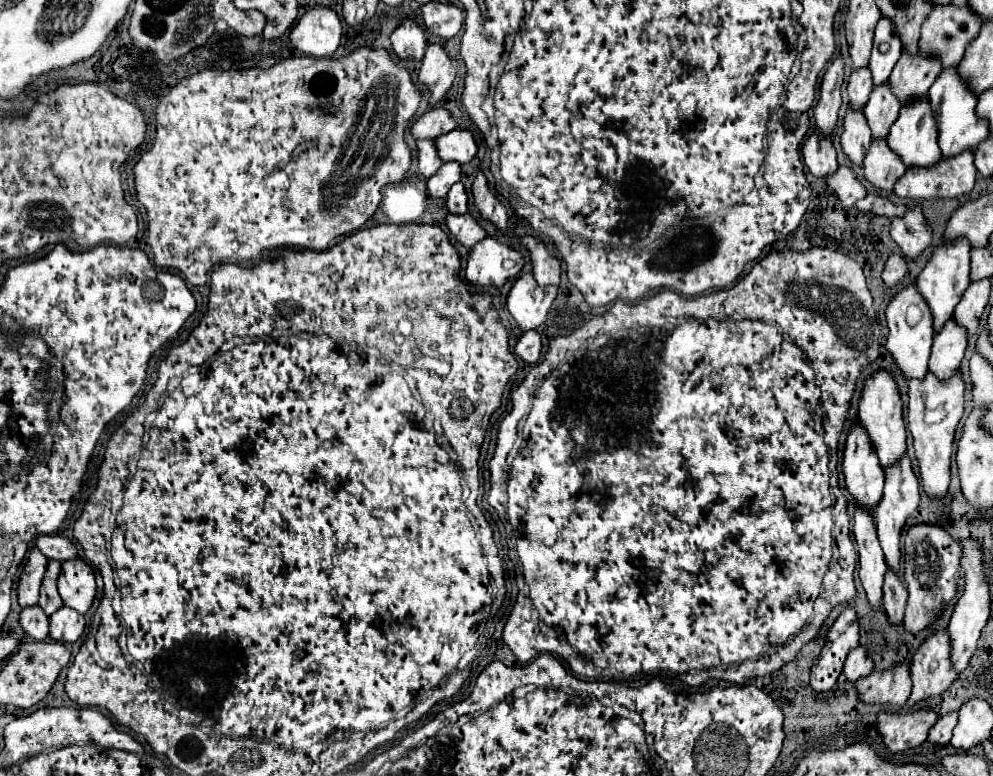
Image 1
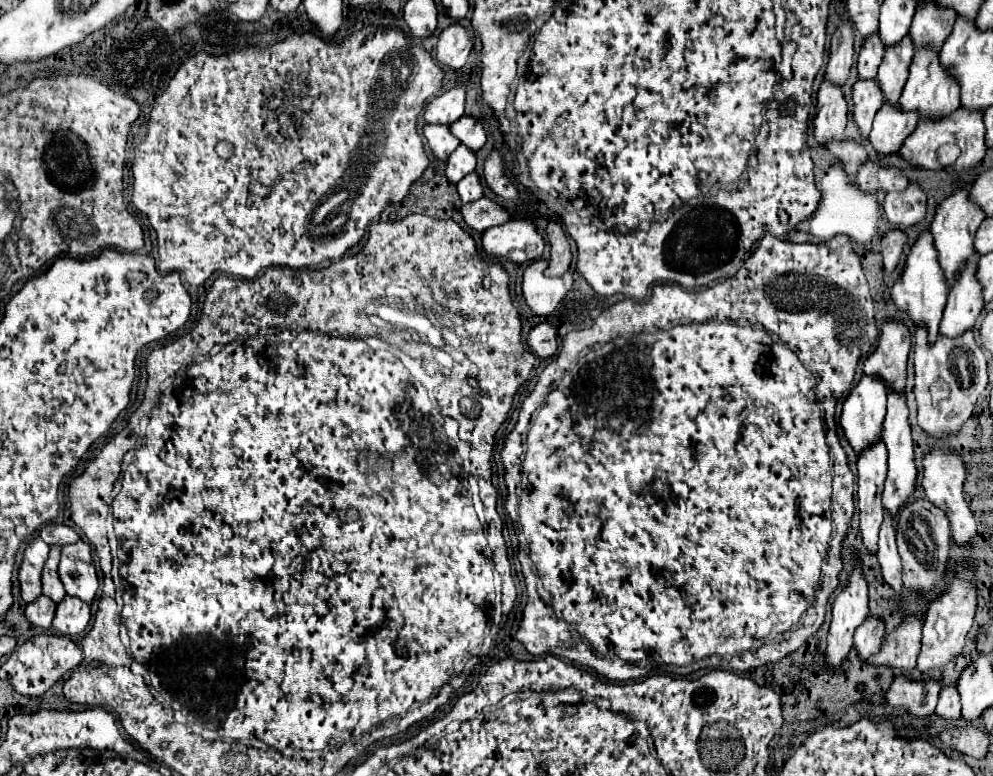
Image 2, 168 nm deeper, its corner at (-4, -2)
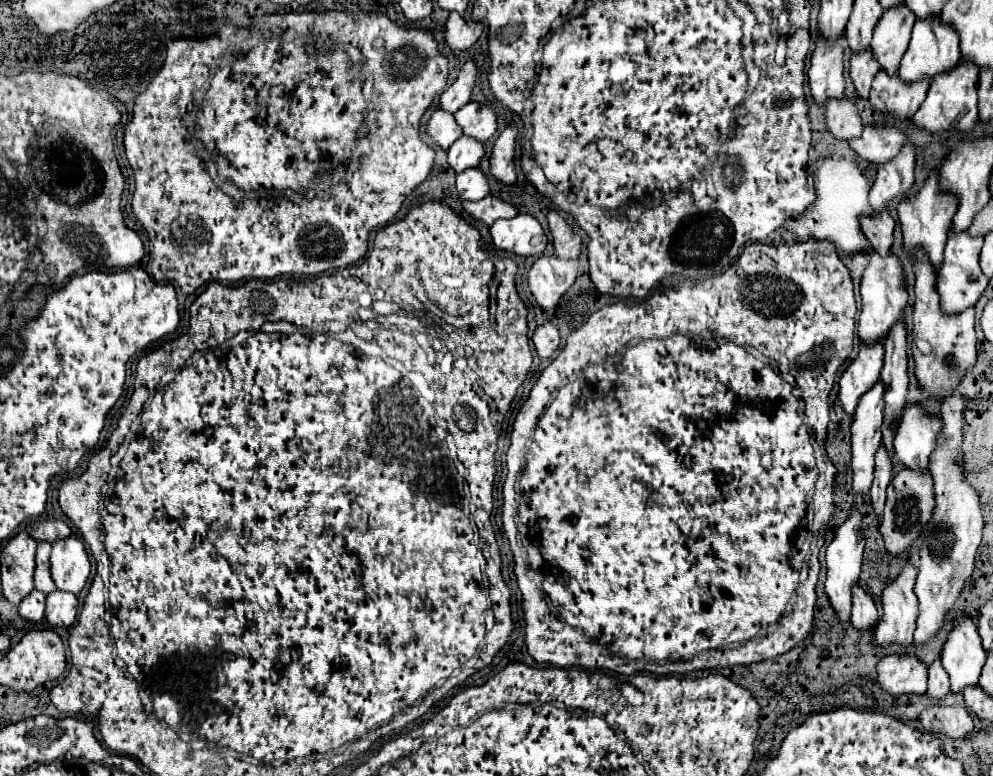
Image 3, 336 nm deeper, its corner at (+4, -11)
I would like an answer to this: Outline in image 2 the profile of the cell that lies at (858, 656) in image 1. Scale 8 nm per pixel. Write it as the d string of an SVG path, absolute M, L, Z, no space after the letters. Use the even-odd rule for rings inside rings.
M869 615L861 627L855 631L855 649L861 659L869 659L875 655L881 647L881 641L885 637L885 623L881 617Z

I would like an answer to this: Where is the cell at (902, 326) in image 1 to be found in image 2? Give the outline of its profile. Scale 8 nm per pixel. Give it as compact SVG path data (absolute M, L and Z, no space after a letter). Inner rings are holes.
M925 229L919 233L917 241L913 243L913 247L907 255L907 261L905 261L905 269L899 275L899 279L895 281L891 297L897 305L897 309L901 313L907 313L915 325L925 323L929 327L929 341L935 341L939 323L941 323L941 315L943 315L943 309L947 303L947 293L949 293L949 285L945 283L945 273L941 271L941 265L937 259L937 249L933 247L933 235L929 229Z

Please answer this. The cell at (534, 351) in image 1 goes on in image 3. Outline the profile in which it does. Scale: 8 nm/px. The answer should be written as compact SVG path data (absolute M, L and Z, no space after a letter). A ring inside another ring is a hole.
M551 322L539 326L533 334L533 344L537 348L539 358L549 360L553 356L553 352L559 348L559 330Z

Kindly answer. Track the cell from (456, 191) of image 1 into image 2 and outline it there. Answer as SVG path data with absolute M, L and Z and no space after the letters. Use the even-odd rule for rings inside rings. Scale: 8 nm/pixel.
M473 171L469 175L465 175L459 183L457 183L457 191L461 195L461 201L463 203L471 203L475 199L481 199L483 197L483 185L479 181L479 175Z

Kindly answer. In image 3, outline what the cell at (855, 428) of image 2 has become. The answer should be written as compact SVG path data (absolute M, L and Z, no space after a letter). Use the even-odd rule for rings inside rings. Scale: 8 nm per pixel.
M861 344L861 350L857 358L851 362L851 366L841 374L839 380L839 402L843 412L853 418L857 404L865 392L869 392L879 382L879 372L883 368L883 346L877 344L873 348L865 348Z

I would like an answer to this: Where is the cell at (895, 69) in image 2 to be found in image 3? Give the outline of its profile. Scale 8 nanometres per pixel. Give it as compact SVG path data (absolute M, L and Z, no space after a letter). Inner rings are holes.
M899 8L899 12L885 12L881 24L877 24L877 32L873 32L871 50L881 70L893 76L899 68L899 62L909 46L913 16L909 16L907 8Z

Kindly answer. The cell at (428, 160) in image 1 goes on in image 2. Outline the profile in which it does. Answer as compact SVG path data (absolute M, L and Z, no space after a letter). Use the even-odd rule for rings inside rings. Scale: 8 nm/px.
M431 123L431 125L425 125L425 139L431 147L431 151L441 159L441 161L447 161L449 155L457 149L457 137L449 131L449 127L445 125L439 125L439 123Z

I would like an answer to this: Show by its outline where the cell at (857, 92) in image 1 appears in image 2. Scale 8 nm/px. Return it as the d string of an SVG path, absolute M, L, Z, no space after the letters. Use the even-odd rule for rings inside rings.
M877 33L869 35L869 39L863 39L861 51L857 57L857 71L861 79L877 77L877 69L883 59L883 49L885 45L881 43L881 39L877 39Z

